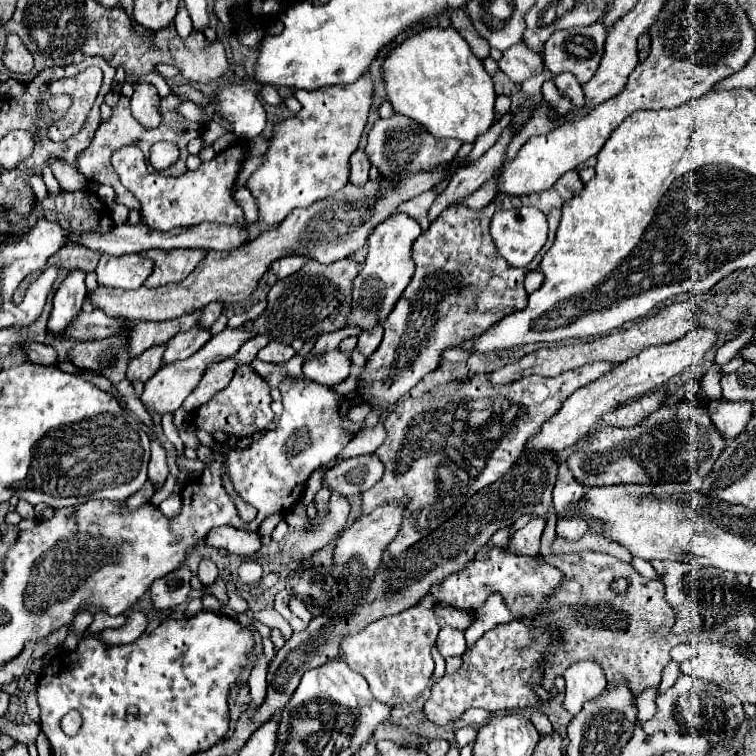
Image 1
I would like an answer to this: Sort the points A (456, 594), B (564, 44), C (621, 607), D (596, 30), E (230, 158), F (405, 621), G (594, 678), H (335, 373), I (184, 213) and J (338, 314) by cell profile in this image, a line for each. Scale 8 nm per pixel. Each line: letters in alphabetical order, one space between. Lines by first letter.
A
B D
C
E I
F
G
H
J

